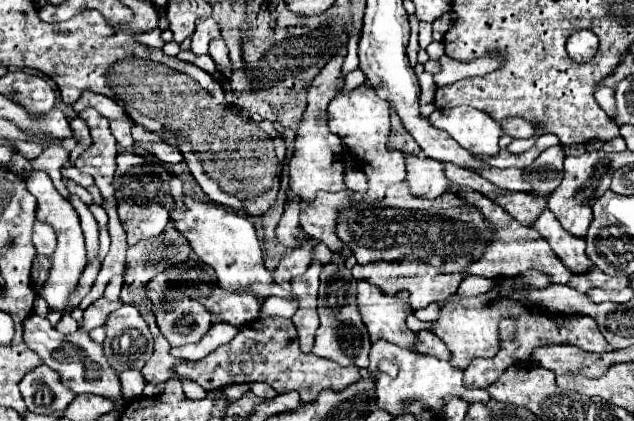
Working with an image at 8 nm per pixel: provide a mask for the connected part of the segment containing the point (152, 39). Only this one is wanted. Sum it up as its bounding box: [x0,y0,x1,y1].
[138,28,162,49]

